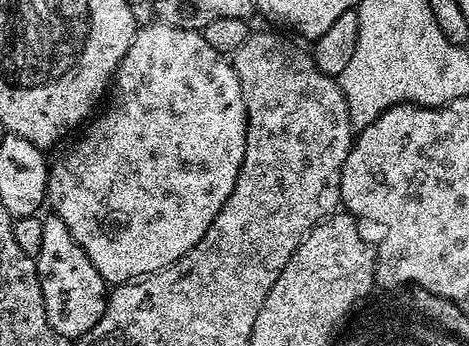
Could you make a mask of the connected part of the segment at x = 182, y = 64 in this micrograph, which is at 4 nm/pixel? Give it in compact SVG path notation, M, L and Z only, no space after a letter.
M157 19L151 22L151 25L146 25L143 29L141 26L135 32L132 47L128 47L124 59L118 64L108 100L105 102L106 110L104 105L101 112L85 126L86 134L55 165L53 162L49 166L46 179L46 200L49 208L54 208L51 209L53 216L64 219L68 231L72 231L72 239L76 239L76 243L84 247L84 255L92 259L92 267L96 267L96 271L100 271L106 282L114 287L167 269L188 251L192 251L192 247L196 247L200 239L204 239L204 231L212 227L212 219L216 219L220 207L224 207L228 195L232 195L232 187L236 187L236 179L240 175L246 150L246 104L242 94L242 84L236 75L231 58L225 53L216 51L216 47L212 47L203 39L199 30L172 27Z

